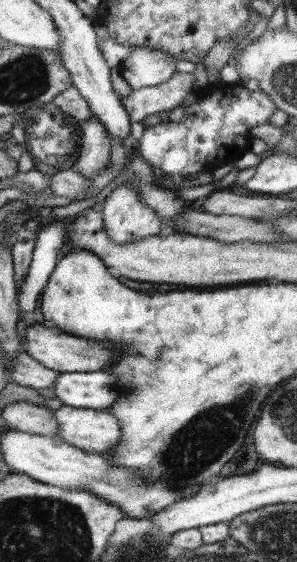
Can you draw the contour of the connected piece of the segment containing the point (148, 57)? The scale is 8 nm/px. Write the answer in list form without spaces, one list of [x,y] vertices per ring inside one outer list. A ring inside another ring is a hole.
[[[131,46],[129,56],[119,66],[121,76],[132,91],[164,83],[176,70],[177,60],[173,56],[147,46]]]

